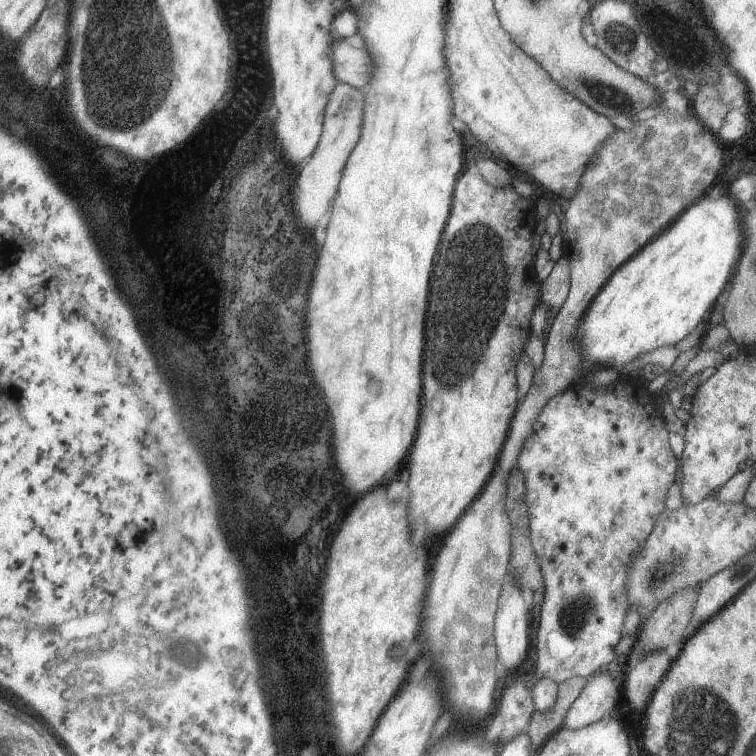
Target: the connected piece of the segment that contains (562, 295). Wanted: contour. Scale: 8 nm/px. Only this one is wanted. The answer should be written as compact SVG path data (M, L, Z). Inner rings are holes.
M564 254L555 262L550 275L542 282L542 302L550 311L555 312L566 300L570 290L570 254Z

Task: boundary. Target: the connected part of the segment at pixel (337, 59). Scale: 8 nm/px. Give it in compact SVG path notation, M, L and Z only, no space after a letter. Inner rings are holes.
M360 36L332 40L332 68L336 80L352 84L354 88L364 88L370 78L370 60L364 52L364 42Z

